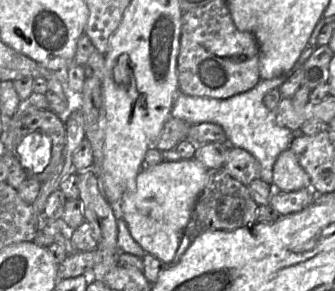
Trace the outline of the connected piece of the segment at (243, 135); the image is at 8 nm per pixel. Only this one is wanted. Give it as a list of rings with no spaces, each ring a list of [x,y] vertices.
[[[317,38],[311,45],[307,45],[291,71],[283,76],[260,80],[251,90],[234,95],[227,99],[188,96],[179,93],[174,101],[171,118],[183,120],[191,125],[201,123],[214,123],[220,125],[225,131],[227,144],[246,150],[259,162],[261,168],[260,179],[272,185],[273,167],[279,155],[289,148],[298,131],[277,124],[274,111],[270,111],[264,104],[265,95],[275,88],[279,88],[286,79],[297,69],[303,67],[317,47]]]

